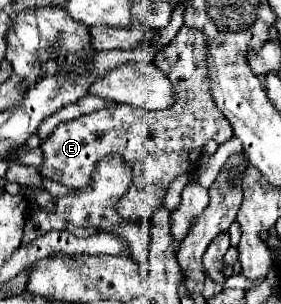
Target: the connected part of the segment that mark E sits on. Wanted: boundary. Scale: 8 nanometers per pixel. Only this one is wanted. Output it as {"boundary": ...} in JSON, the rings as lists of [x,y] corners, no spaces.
{"boundary":[[[183,25],[167,49],[155,57],[155,65],[159,65],[173,85],[175,103],[165,111],[143,111],[119,105],[57,125],[57,129],[41,141],[43,165],[39,173],[69,189],[87,189],[91,187],[93,167],[103,161],[103,155],[117,155],[131,167],[133,177],[131,187],[117,201],[115,209],[125,221],[139,225],[151,223],[155,209],[163,203],[161,197],[167,193],[169,183],[183,173],[195,175],[193,171],[199,169],[205,141],[213,139],[225,143],[233,137],[231,125],[227,125],[227,119],[211,101],[205,55],[203,33]]]}

